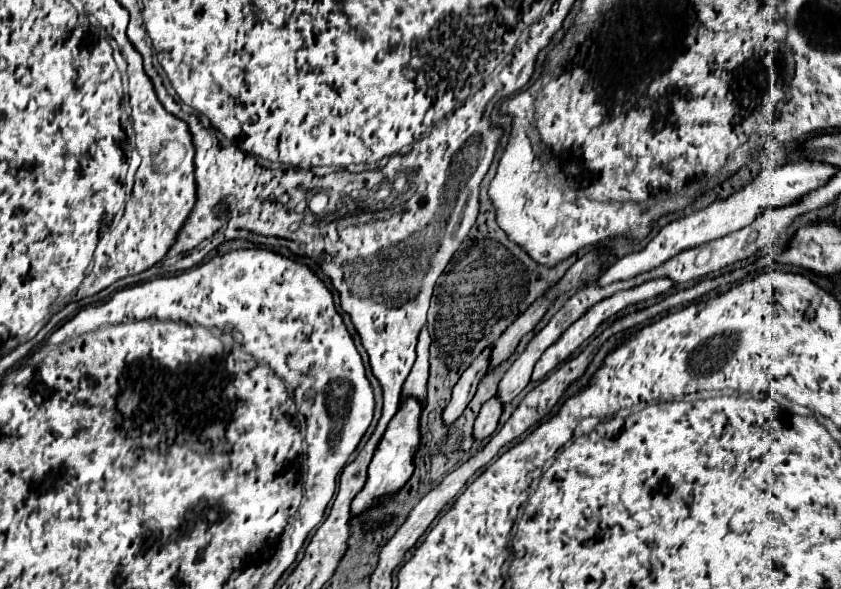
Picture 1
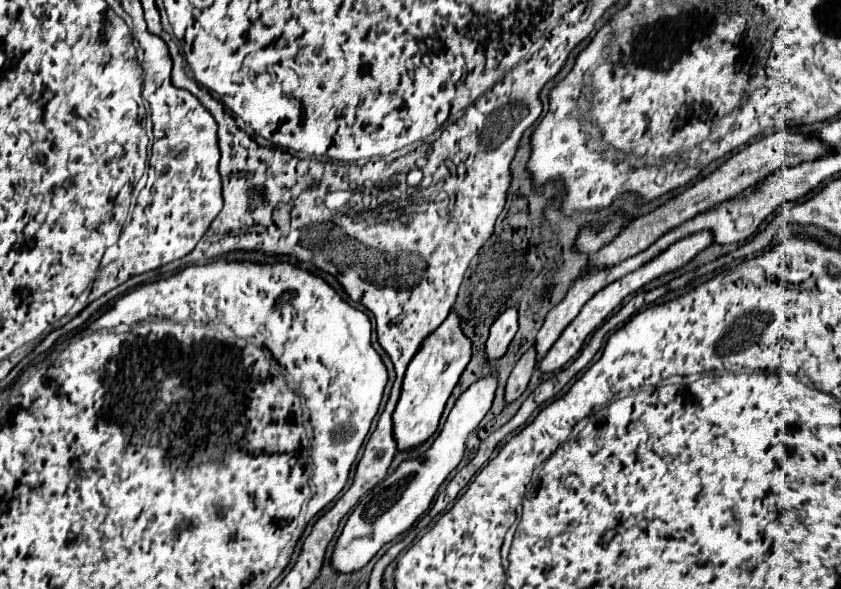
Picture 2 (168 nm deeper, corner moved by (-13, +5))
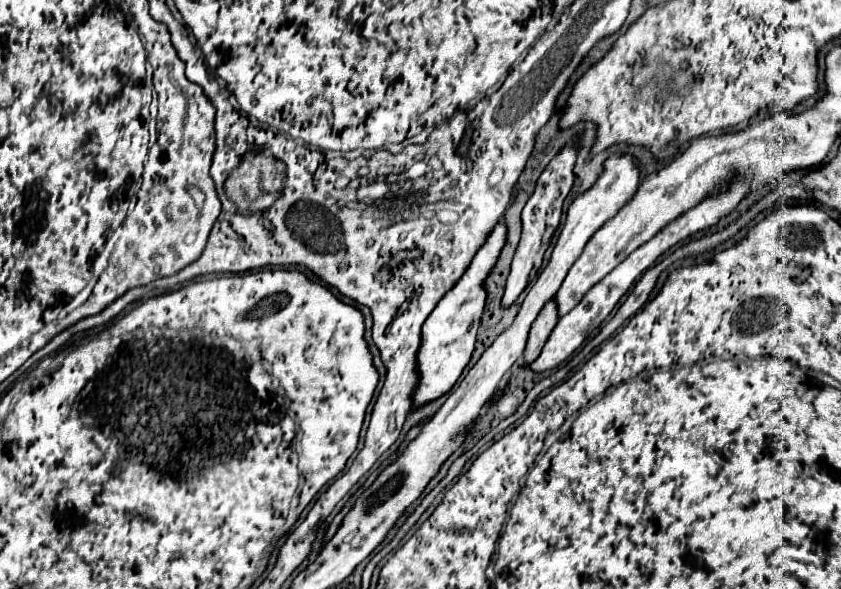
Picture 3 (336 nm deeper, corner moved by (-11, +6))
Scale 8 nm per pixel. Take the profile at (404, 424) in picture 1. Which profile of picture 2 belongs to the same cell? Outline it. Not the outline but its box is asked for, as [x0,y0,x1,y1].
[393,313,471,451]

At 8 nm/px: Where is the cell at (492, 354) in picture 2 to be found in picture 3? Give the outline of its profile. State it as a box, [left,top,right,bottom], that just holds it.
[503,142,579,306]

